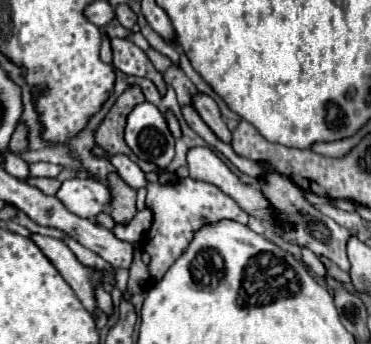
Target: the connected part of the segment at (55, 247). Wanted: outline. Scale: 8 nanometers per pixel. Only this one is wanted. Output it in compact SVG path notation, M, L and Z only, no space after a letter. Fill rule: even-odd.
M31 234L29 236L37 248L51 260L51 264L59 270L59 274L67 280L67 284L75 290L75 294L79 296L79 300L83 302L83 306L95 314L97 302L93 296L93 286L101 282L99 274L93 272L91 268L83 266L75 254L63 244L63 240L55 240L49 236L41 236L41 234Z

